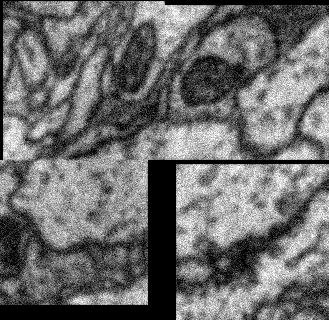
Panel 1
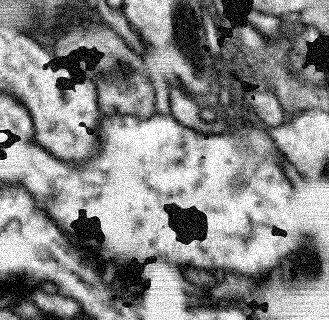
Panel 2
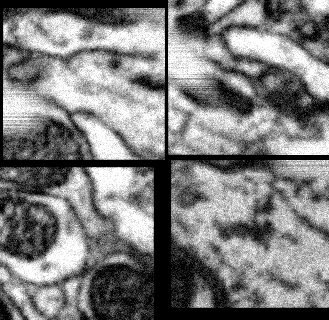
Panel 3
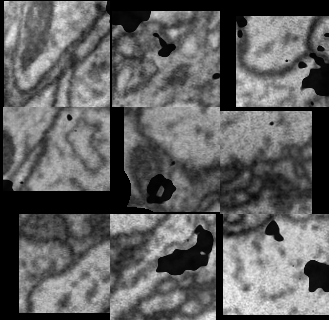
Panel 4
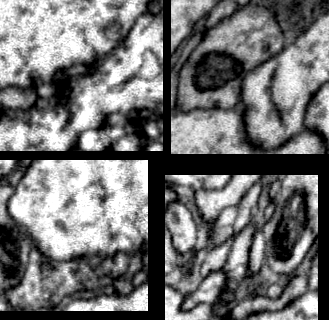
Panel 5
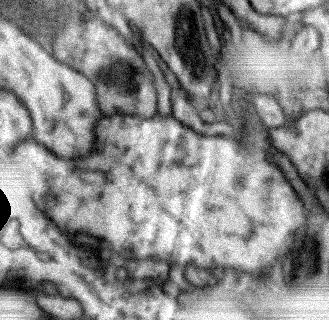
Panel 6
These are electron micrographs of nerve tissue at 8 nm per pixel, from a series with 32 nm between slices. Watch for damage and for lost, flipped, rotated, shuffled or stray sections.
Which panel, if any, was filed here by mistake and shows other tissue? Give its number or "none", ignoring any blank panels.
3

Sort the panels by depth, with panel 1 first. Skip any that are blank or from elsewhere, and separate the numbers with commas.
1, 5, 6, 2, 4

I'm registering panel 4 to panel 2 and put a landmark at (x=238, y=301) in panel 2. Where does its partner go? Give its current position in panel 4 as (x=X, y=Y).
(x=214, y=193)

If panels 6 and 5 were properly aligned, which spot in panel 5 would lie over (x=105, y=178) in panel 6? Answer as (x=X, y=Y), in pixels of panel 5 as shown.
(x=57, y=8)

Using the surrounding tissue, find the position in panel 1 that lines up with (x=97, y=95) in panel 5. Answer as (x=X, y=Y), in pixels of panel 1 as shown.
(x=274, y=269)

